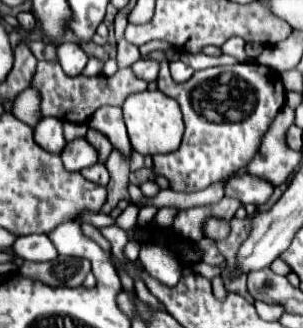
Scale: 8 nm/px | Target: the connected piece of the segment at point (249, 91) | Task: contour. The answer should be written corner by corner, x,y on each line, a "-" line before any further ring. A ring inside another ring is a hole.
160,62
158,88
180,104
188,130
184,132
184,140
178,150
152,156
154,174
166,176
172,190
186,192
208,188
246,166
258,152
262,134
286,102
286,90
280,74
252,62
198,70
182,84
174,82
168,72
168,64

